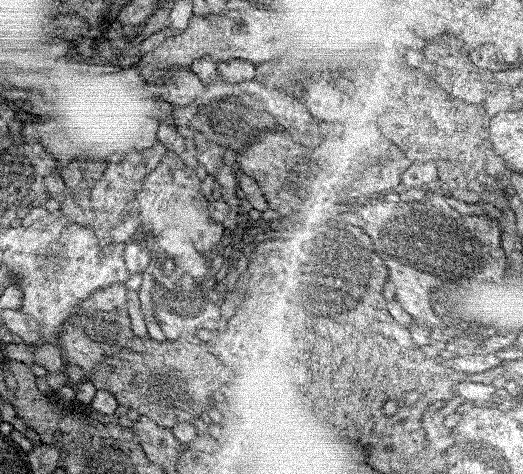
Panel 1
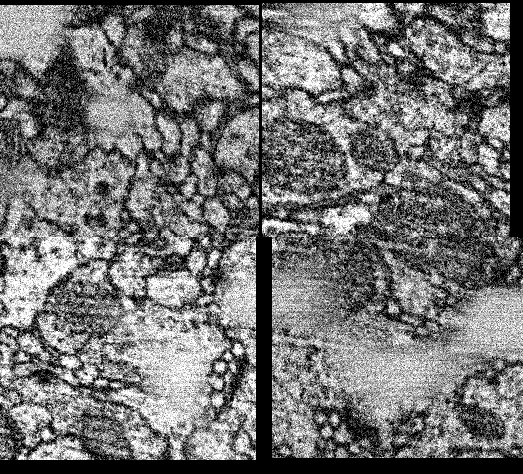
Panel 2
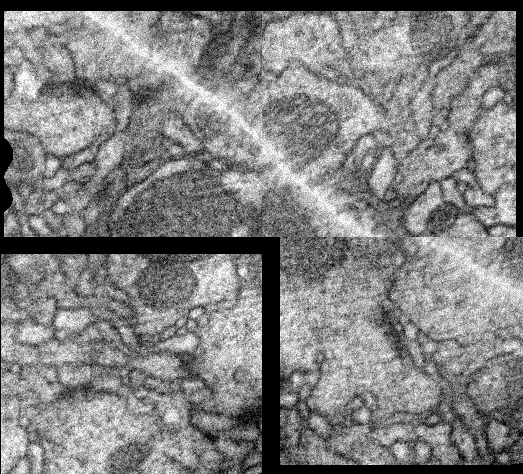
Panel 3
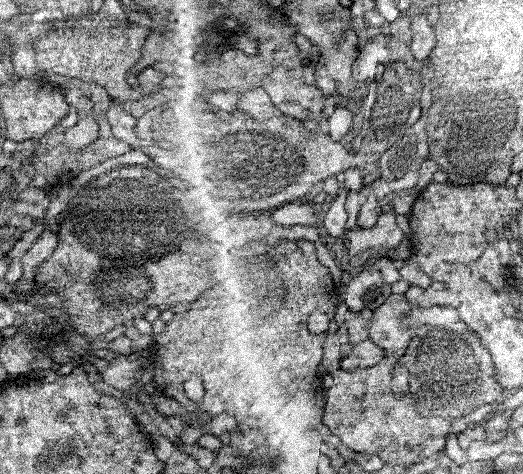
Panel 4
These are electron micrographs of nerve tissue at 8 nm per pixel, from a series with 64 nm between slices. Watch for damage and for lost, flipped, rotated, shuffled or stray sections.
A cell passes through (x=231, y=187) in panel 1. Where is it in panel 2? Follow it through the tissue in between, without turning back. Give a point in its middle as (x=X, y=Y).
(x=202, y=165)

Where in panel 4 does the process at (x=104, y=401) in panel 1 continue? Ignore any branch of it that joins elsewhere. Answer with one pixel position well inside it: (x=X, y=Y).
(x=456, y=455)

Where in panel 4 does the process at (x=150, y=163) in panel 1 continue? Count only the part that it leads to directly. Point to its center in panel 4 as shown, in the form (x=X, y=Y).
(x=445, y=224)

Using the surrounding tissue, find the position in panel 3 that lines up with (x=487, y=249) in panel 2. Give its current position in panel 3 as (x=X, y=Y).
(x=144, y=273)

